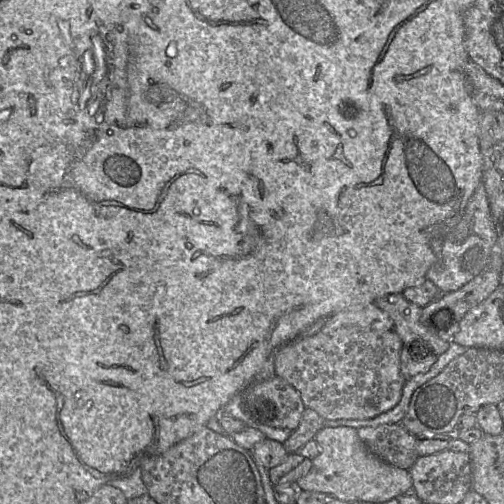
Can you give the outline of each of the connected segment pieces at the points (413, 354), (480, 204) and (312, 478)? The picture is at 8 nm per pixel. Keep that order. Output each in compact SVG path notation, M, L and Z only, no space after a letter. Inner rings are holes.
M402 293L389 294L374 302L377 307L386 312L393 321L393 330L398 334L403 349L401 352L401 373L406 379L428 371L449 347L449 342L429 332L421 323L422 307L409 302Z
M483 182L474 191L459 222L446 234L431 240L431 248L436 256L435 263L426 273L440 293L459 290L485 270L497 243L497 226L494 224Z
M346 426L324 427L314 437L320 452L312 459L310 471L293 485L299 491L329 494L345 502L382 503L410 491L413 486L409 470L388 464L372 454L357 434Z

